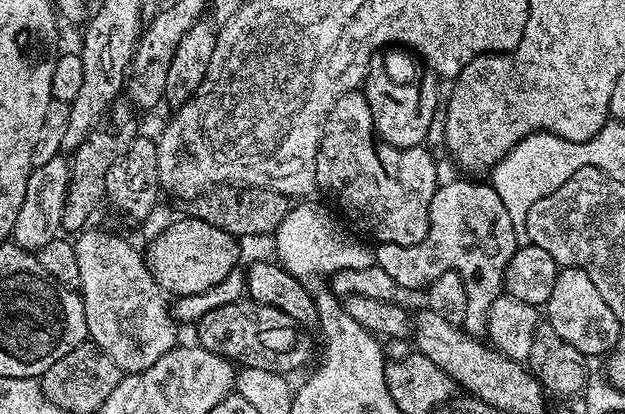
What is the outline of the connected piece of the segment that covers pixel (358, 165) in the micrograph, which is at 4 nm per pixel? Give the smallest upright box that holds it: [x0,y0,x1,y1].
[317,91,439,246]

